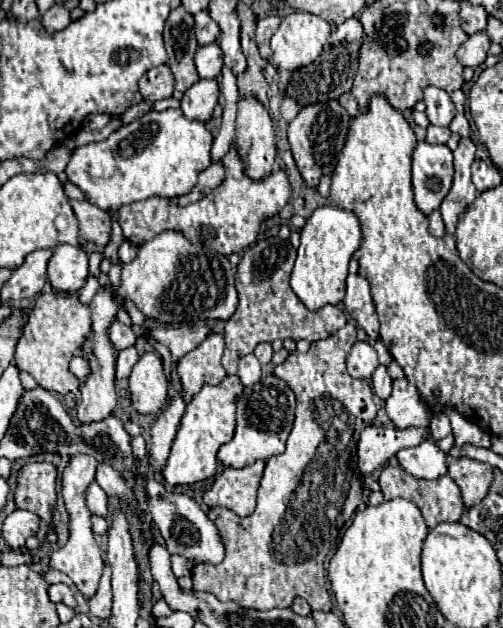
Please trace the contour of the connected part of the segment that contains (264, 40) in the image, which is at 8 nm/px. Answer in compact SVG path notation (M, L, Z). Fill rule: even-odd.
M267 16L267 18L259 20L259 22L257 22L257 28L255 28L255 42L257 42L257 48L259 48L261 56L263 56L267 62L269 62L269 58L271 58L269 40L271 40L271 36L275 34L279 22L281 22L281 20L279 20L277 16Z

